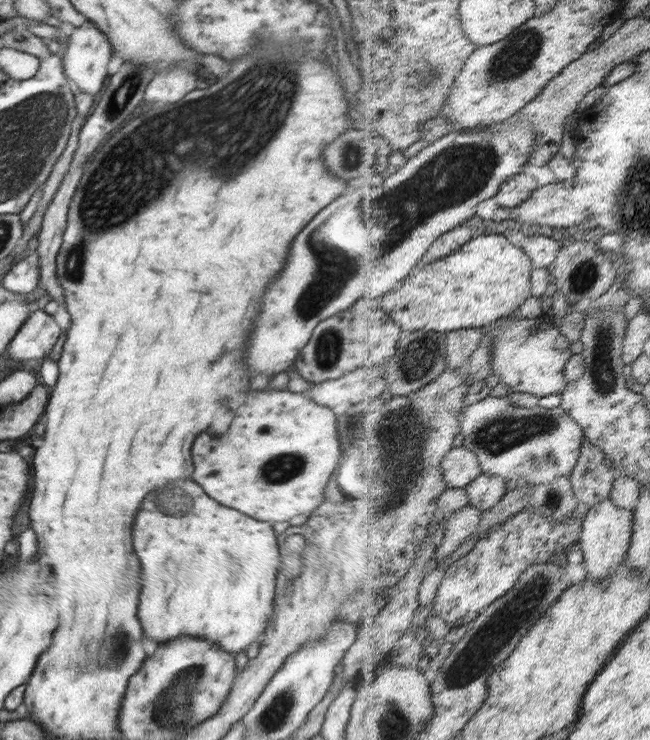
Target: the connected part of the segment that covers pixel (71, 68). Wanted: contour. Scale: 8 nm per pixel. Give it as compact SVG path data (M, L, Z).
M96 25L74 27L69 39L70 41L63 54L64 73L70 80L76 82L76 86L81 92L90 93L94 96L100 90L103 90L110 76L106 71L112 55L110 41Z

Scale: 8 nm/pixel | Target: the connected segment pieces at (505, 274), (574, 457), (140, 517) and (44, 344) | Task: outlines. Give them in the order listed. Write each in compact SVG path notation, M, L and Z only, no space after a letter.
M504 234L478 236L452 255L426 264L418 274L410 275L402 288L386 297L386 310L405 329L411 331L444 331L483 327L520 312L522 305L532 297L532 272L535 266L521 244L514 244Z
M488 396L486 399L466 407L462 420L464 444L480 455L484 473L498 475L506 482L522 478L534 486L550 483L562 475L573 475L576 465L582 457L582 447L588 443L585 428L563 407L544 408L539 405L536 408L520 407L512 401L511 396Z
M192 478L176 479L150 491L132 526L132 544L141 564L137 613L145 636L159 644L180 636L202 638L234 655L248 650L258 636L263 635L272 615L277 574L283 562L272 527L269 522L218 504L218 500L207 495Z
M42 309L28 317L14 335L6 351L14 360L44 359L50 354L63 330L53 315Z

